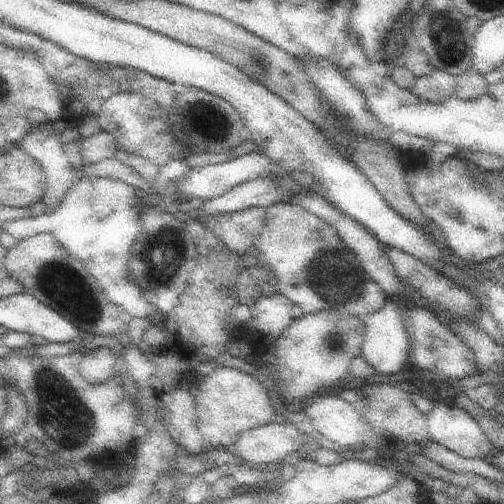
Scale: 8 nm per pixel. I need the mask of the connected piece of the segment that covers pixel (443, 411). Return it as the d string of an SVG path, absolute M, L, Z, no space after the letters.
M436 403L427 419L431 439L465 459L478 457L484 460L494 449L474 418L455 404Z

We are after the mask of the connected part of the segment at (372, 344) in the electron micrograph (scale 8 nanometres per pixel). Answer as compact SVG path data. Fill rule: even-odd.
M387 300L380 310L369 314L364 322L365 337L360 356L380 374L398 374L411 363L412 342L402 324L402 315L395 303Z

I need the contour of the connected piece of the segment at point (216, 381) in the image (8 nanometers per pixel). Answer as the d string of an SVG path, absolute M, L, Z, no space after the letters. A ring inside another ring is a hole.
M216 367L202 379L197 386L197 393L190 396L195 402L200 434L212 448L223 446L232 449L242 433L279 420L273 407L274 398L270 393L271 390L255 375L238 368Z

